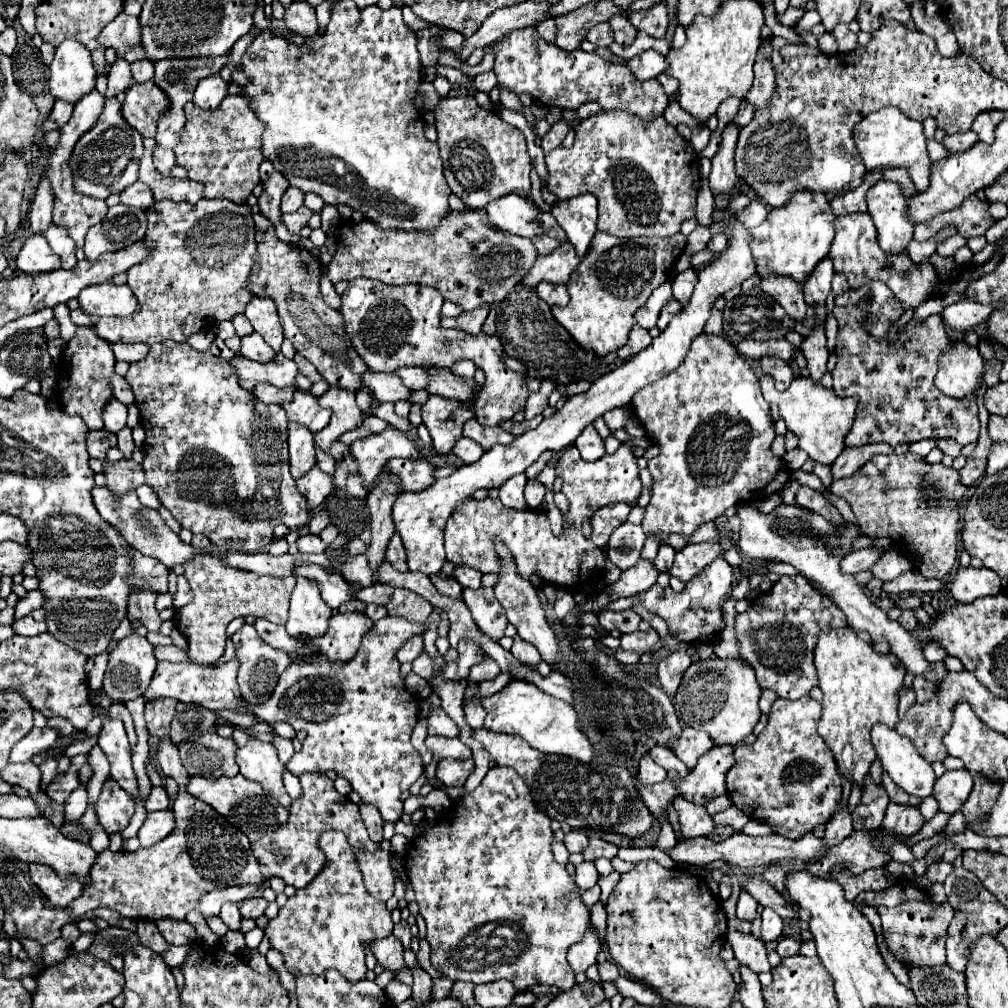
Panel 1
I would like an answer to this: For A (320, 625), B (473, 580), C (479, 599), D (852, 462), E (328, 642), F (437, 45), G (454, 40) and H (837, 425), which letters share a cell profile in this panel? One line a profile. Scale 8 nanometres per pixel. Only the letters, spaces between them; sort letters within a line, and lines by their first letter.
A
B
C
D
E
F G
H

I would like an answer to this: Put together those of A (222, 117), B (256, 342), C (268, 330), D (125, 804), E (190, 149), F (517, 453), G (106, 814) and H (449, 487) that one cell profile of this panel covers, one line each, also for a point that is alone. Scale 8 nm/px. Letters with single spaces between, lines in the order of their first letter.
A E
B
C
D G
F H

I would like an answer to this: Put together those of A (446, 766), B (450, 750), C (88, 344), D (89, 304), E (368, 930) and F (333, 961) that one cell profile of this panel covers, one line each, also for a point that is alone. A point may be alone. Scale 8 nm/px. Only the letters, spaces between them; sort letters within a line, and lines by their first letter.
A
B
C
D
E F

